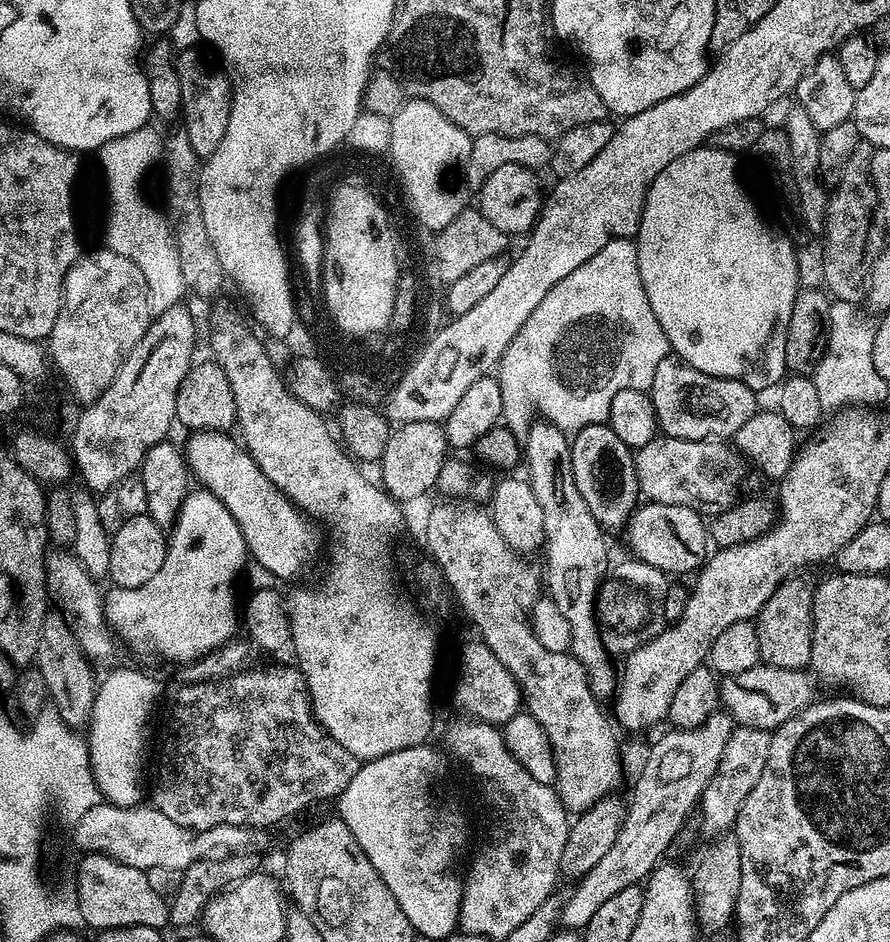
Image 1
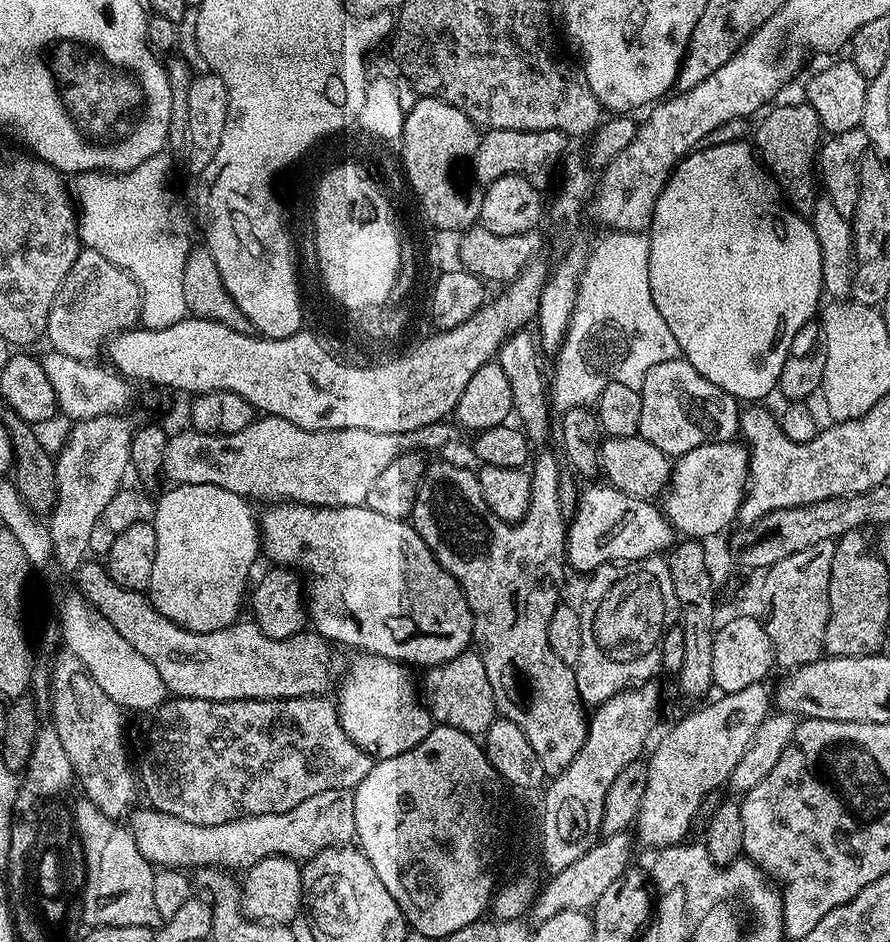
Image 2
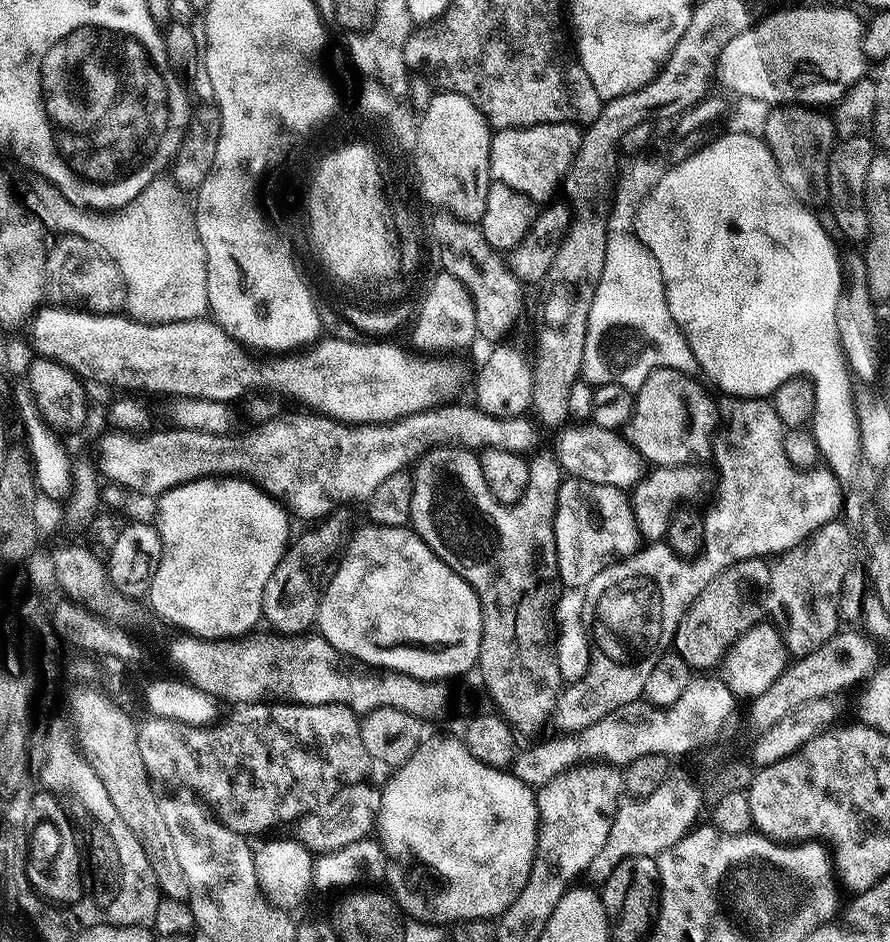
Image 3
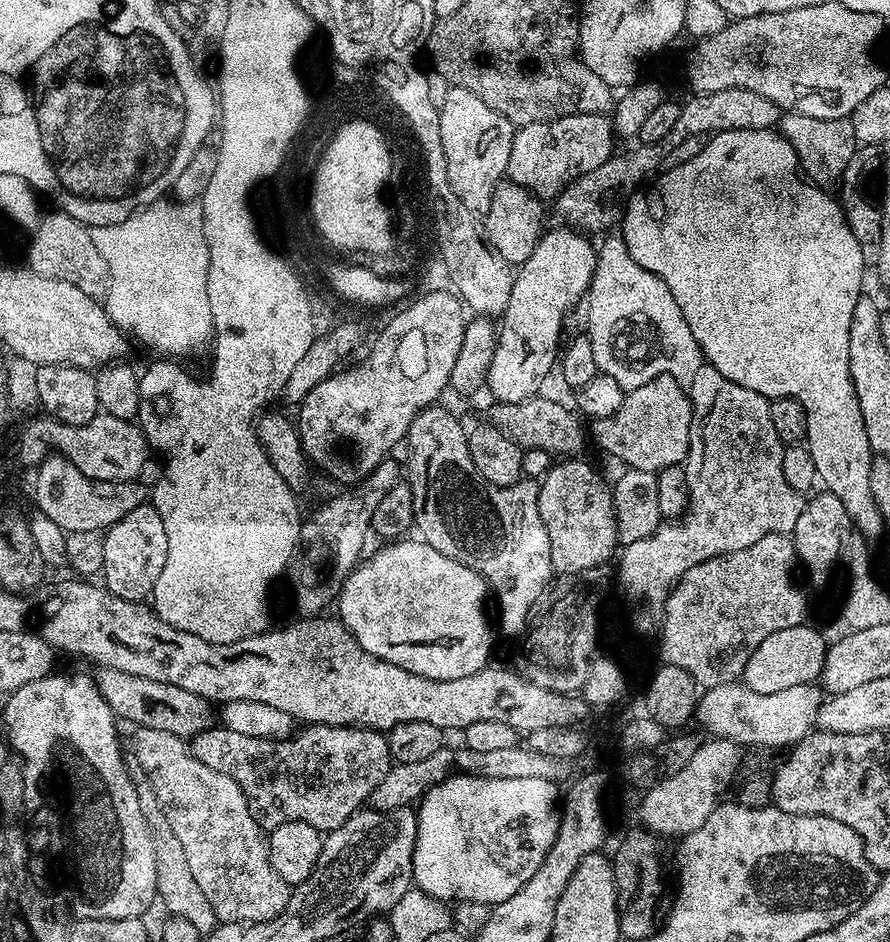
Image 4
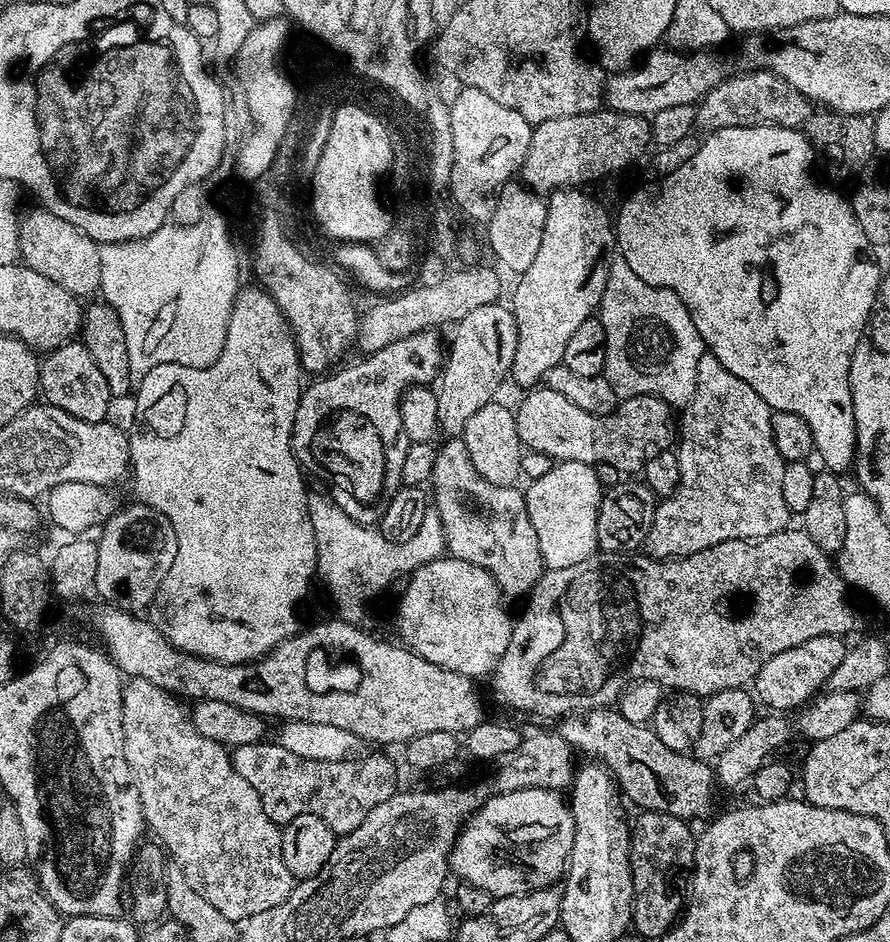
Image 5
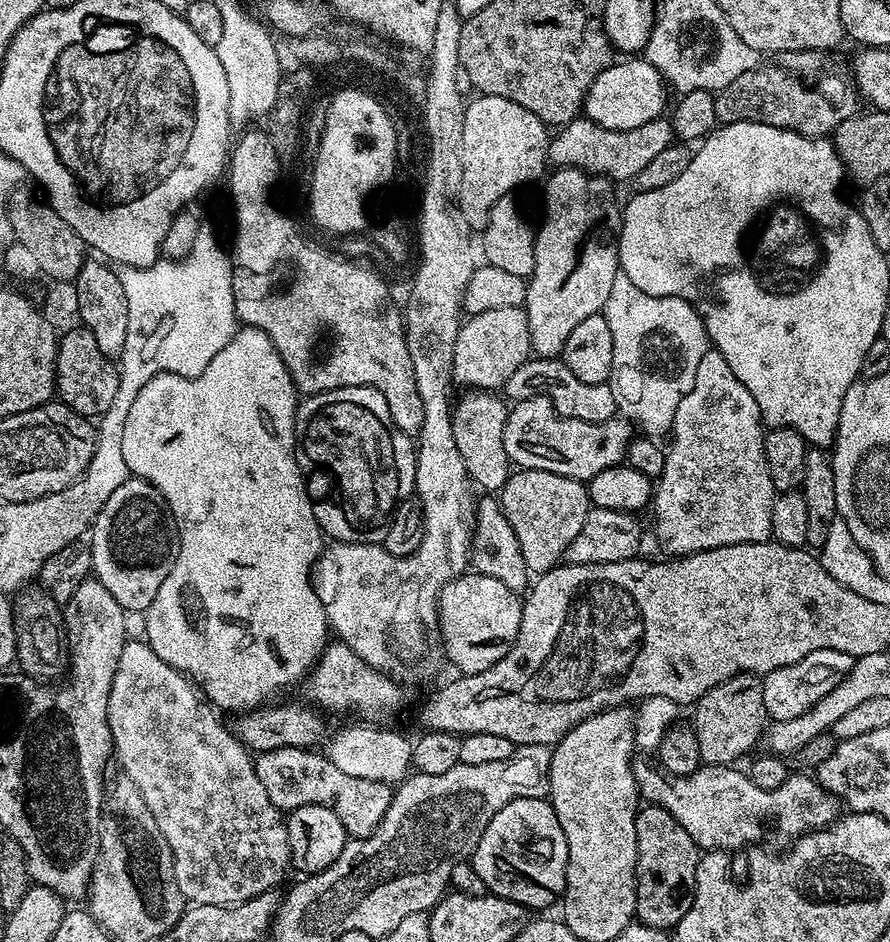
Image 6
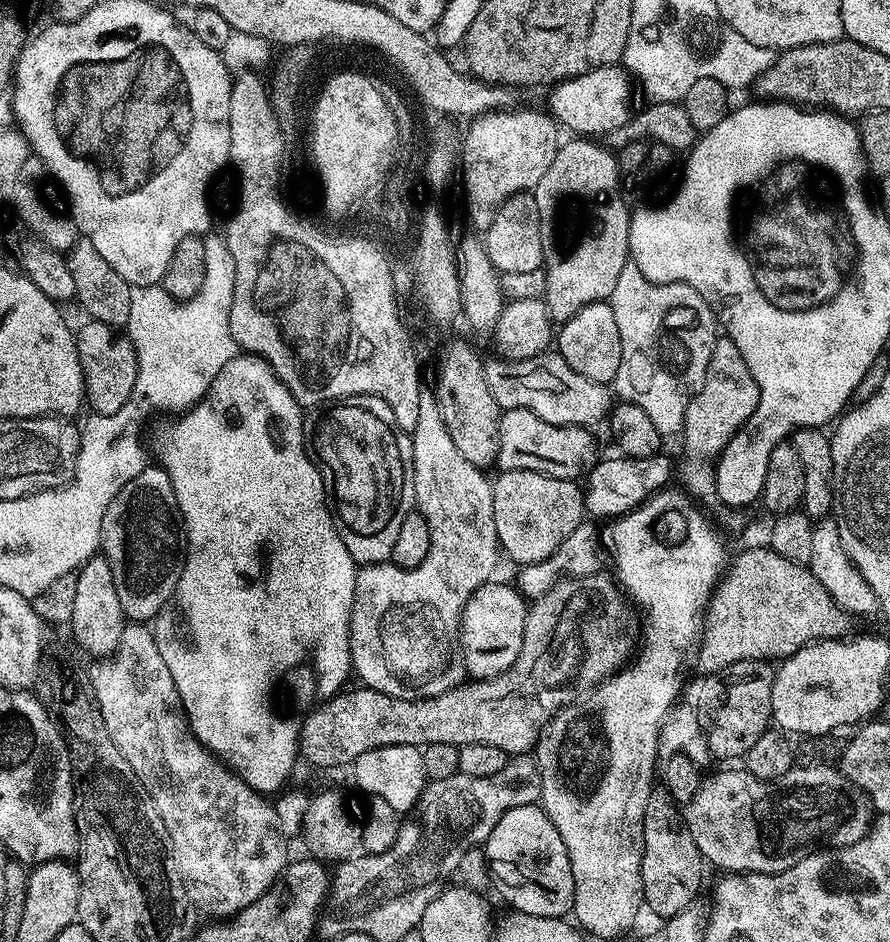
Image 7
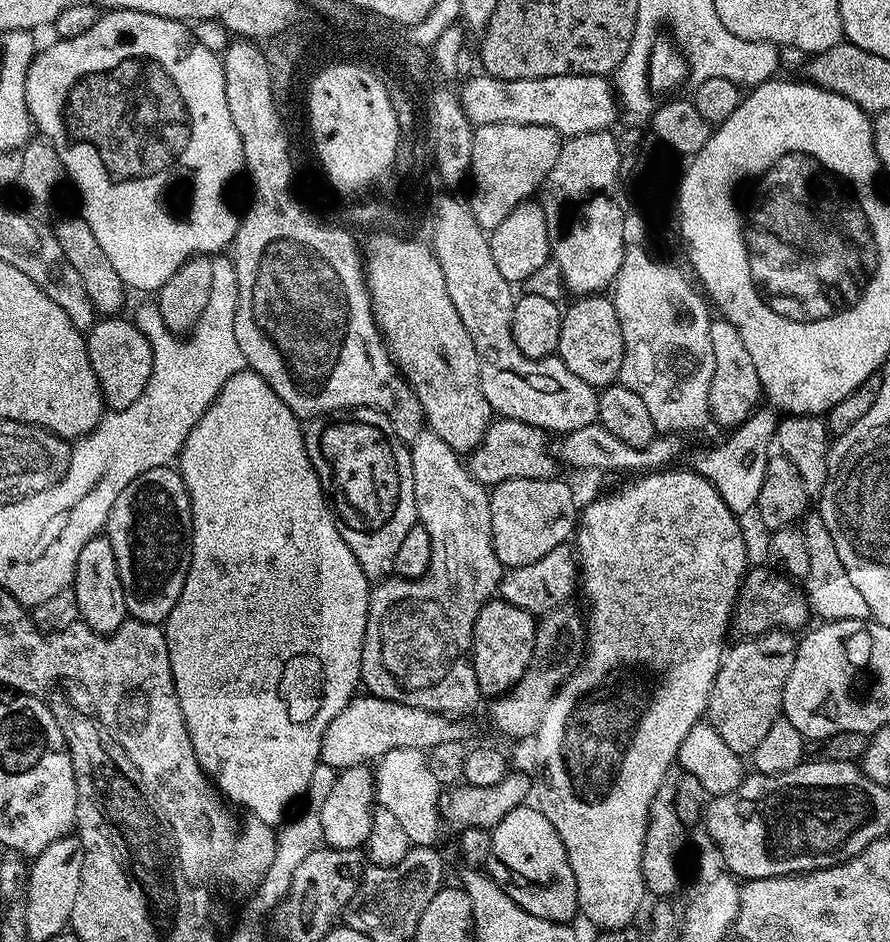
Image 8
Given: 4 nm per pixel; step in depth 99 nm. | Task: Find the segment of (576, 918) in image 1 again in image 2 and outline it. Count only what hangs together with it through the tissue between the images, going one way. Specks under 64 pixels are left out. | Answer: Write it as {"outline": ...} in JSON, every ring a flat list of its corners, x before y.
{"outline":[[765,683,751,684,746,686,746,690,741,692,730,692,717,695,717,700,713,704,708,704,705,708,700,708,697,712,692,712,681,724,676,724,664,736,664,741,657,746,647,757,648,777,644,783,644,793,640,803,640,812,634,821,635,839,641,840,644,844,649,844,652,850,669,848,672,844,681,843,688,832,688,827,692,824,692,819,696,816,696,811,700,808,704,796,708,796,719,784,725,785,728,775,734,770,746,754,746,750,752,744,754,734,758,730,760,723,770,715,770,690,767,690]]}

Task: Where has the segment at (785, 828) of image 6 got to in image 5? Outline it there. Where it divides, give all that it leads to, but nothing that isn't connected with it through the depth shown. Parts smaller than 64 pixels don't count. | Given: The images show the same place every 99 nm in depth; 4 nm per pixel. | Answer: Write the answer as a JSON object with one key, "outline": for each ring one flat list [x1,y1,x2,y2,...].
{"outline":[[612,706,572,712,559,717,558,724,560,724,558,725,560,737,577,753,585,752,588,758,607,768,608,773,616,782,617,789,622,793,623,799,627,803,629,800,630,803,637,804,637,809,646,812,661,812,664,816,670,816,681,822,704,819,707,821,713,815,713,769,707,763,697,760,691,755,683,752,671,752,666,746,662,746,651,727,631,724,619,710]]}

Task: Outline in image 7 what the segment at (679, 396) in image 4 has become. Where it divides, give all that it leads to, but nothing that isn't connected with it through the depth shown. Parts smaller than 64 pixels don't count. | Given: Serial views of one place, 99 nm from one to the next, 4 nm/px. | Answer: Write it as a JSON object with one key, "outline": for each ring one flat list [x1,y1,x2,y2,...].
{"outline":[[525,408,507,409,500,417,500,449,496,455,499,467,507,470,530,470,531,472,541,472,554,478,563,480,579,481,587,474,598,461,596,454,596,440,591,436,588,428,579,428,577,424,551,424,538,414,534,414]]}

